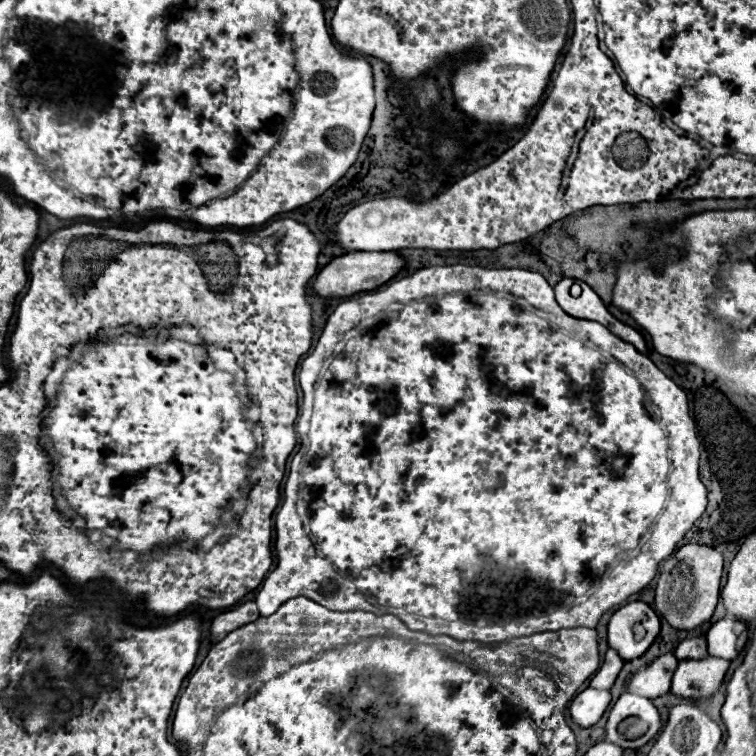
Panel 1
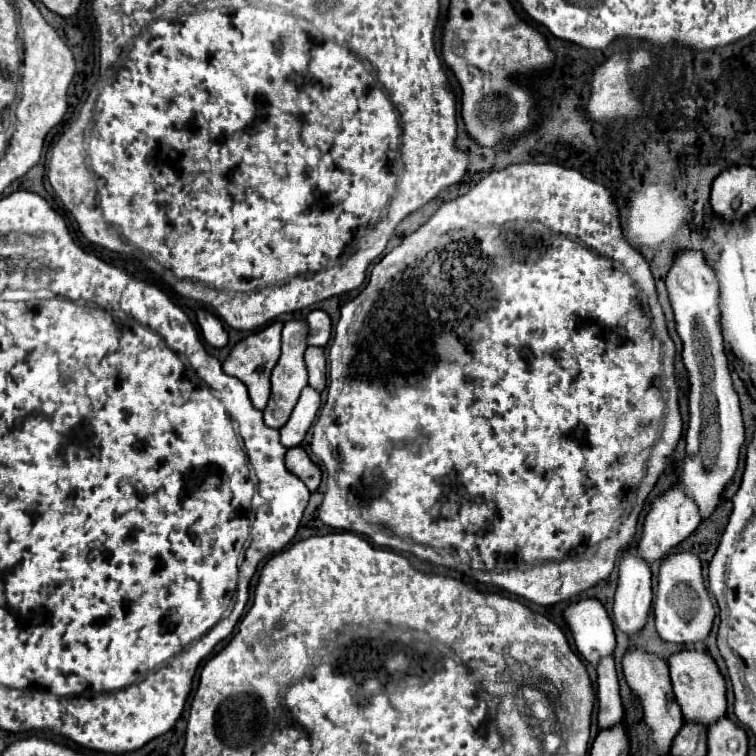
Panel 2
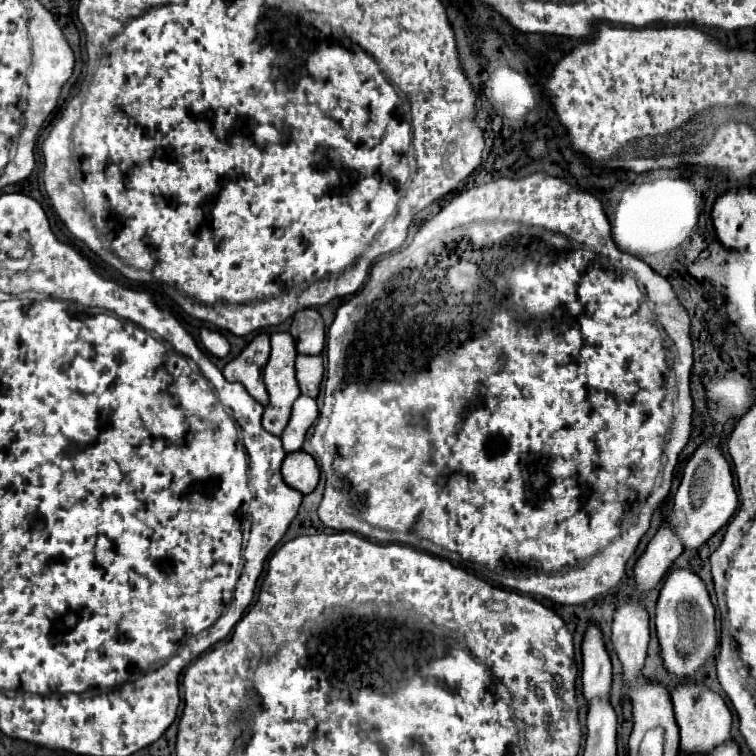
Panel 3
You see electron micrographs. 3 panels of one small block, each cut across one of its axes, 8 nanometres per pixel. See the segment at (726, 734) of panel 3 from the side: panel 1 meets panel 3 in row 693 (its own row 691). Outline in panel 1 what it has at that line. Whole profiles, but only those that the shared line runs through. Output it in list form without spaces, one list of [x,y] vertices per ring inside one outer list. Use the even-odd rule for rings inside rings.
[[[706,656],[702,660],[680,660],[672,676],[672,692],[682,698],[710,698],[722,684],[730,662]]]

